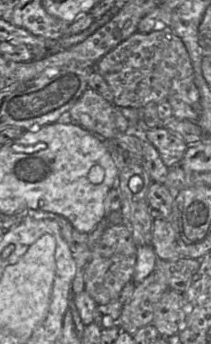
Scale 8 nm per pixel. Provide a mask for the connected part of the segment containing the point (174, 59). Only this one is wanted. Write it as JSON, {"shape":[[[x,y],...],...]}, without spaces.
{"shape":[[[170,27],[148,33],[131,35],[104,55],[96,64],[98,71],[110,86],[116,107],[142,109],[150,102],[167,100],[174,79],[194,78],[188,52],[181,39]]]}

